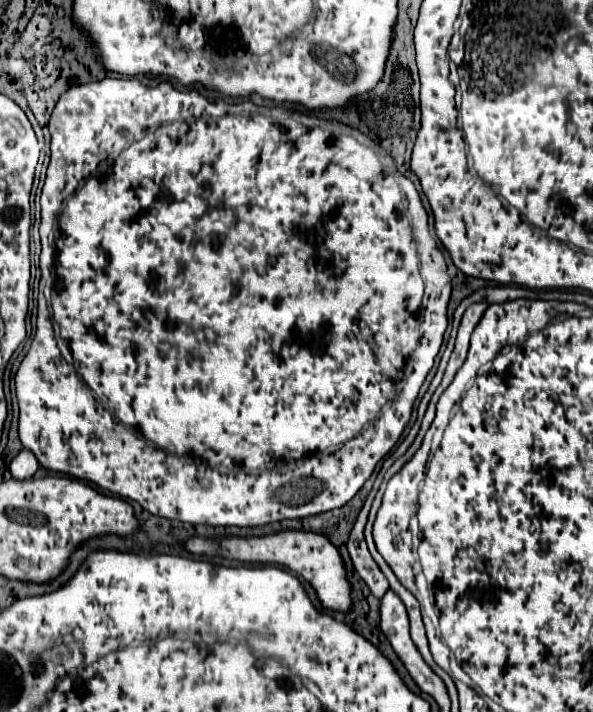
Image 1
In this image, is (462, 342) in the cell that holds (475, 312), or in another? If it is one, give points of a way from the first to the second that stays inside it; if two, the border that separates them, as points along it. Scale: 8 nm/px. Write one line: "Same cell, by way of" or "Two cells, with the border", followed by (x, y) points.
Same cell, by way of (467, 326)

